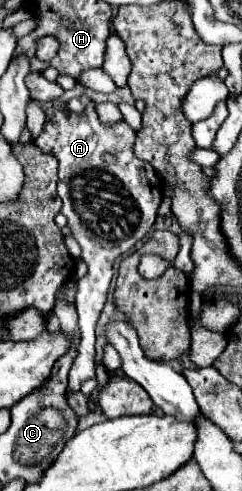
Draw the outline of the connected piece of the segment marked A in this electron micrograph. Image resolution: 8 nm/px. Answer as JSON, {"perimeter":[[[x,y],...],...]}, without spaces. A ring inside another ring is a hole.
{"perimeter":[[[89,103],[83,113],[57,109],[51,121],[45,123],[41,135],[35,139],[35,145],[43,153],[51,153],[59,161],[57,191],[63,199],[61,213],[67,217],[67,227],[81,245],[81,261],[87,265],[87,273],[77,281],[75,305],[79,313],[81,345],[79,357],[75,359],[69,371],[69,385],[65,397],[77,393],[83,381],[95,379],[95,325],[105,305],[105,297],[113,277],[113,261],[115,257],[135,247],[135,243],[149,233],[157,217],[157,207],[161,203],[163,181],[157,177],[151,163],[139,161],[133,155],[133,136],[133,129],[124,119],[115,125],[103,125],[97,117],[95,103]],[[105,151],[117,155],[115,165],[103,161]]]}

